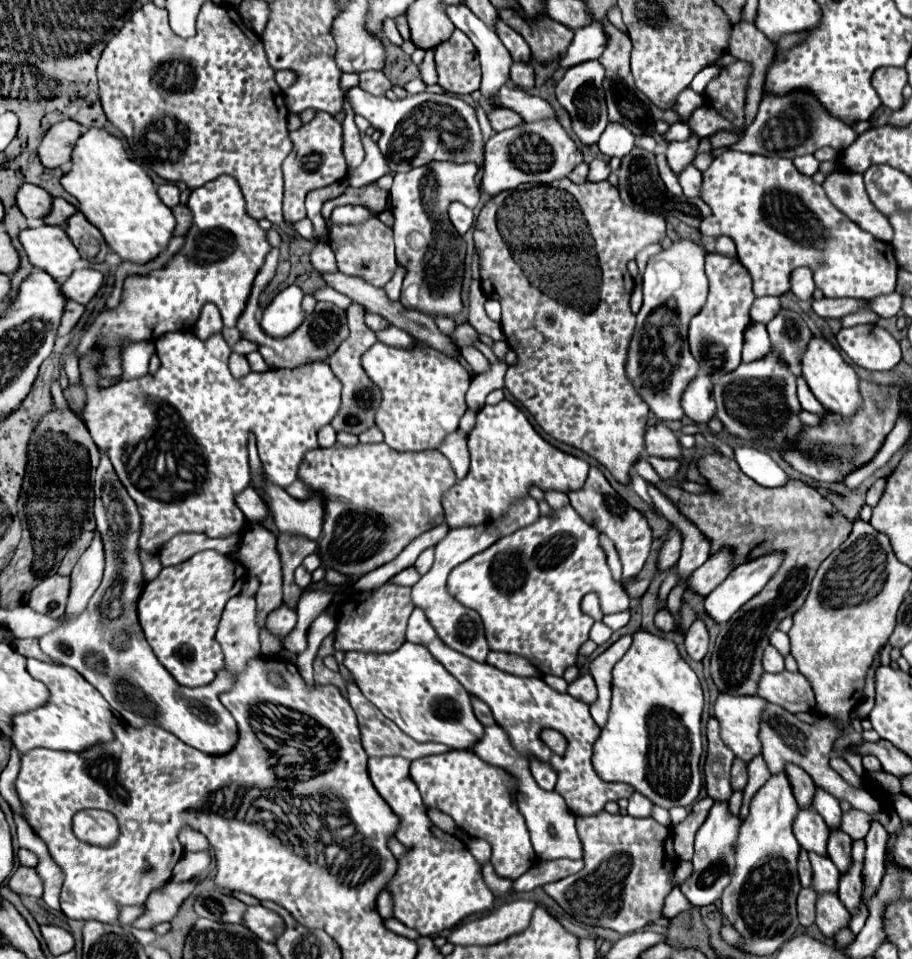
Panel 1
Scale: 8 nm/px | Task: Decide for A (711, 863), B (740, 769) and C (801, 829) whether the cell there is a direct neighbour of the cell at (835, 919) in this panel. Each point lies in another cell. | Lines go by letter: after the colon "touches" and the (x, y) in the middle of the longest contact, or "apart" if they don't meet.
A: apart
B: apart
C: apart

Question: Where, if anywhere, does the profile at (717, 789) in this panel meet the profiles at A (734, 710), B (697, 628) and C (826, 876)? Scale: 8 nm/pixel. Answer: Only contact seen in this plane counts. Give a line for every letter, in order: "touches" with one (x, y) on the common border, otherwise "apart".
A: touches (721, 739)
B: apart
C: apart

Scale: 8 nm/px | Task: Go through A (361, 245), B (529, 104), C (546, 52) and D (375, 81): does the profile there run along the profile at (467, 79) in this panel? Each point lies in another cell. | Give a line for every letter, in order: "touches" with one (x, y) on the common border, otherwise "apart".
A: apart
B: apart
C: apart
D: apart

